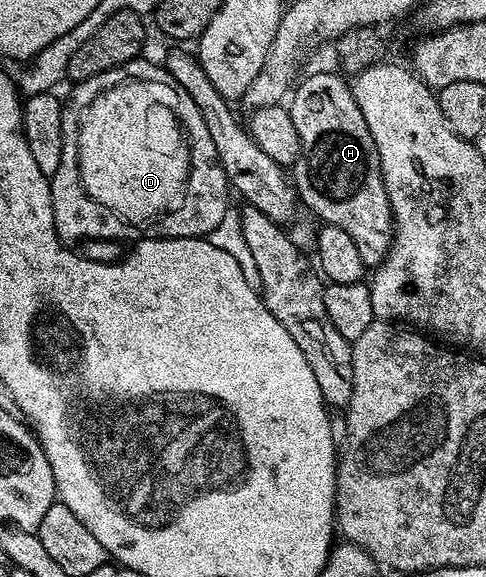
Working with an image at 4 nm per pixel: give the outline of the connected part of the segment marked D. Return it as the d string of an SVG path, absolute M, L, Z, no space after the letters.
M130 83L130 87L120 87L118 93L110 91L110 95L102 95L94 103L94 111L86 115L86 127L76 127L76 166L81 190L131 225L169 212L181 200L190 178L190 145L178 135L180 121L170 115L170 107L162 103L162 95L170 95L170 91L154 87L154 83Z

